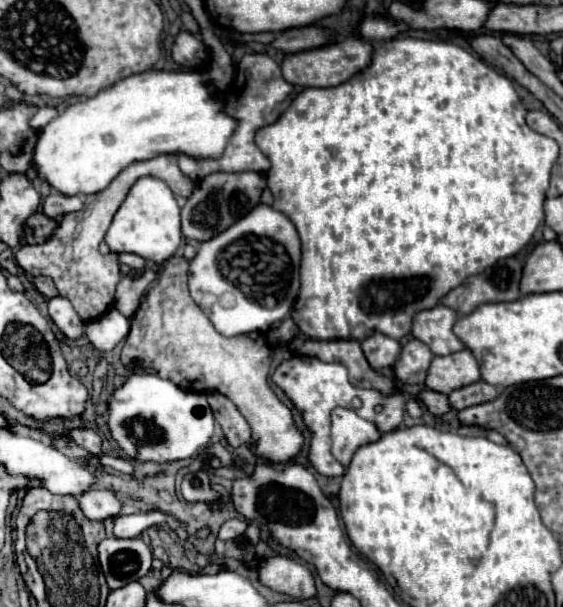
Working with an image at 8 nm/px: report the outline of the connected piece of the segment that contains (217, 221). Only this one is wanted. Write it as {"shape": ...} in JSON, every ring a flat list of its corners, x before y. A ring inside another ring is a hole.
{"shape":[[235,172,235,174,211,174,197,184,193,194,181,208,181,232,187,240,197,240,199,244,211,240,213,236,227,230,233,222,241,220,249,210,259,204,261,192,265,190,265,176,257,172]]}

